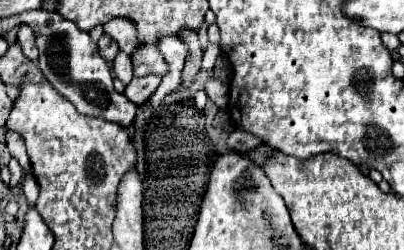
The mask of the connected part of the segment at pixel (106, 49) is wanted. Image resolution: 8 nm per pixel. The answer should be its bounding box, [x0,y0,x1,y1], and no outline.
[98,35,118,61]

